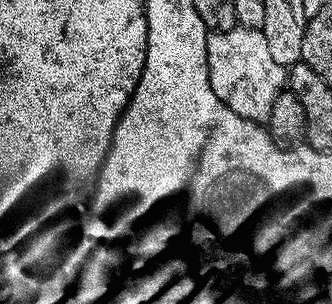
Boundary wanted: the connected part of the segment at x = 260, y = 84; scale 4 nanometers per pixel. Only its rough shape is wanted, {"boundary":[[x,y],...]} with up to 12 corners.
{"boundary":[[263,31],[206,42],[214,94],[255,124],[270,118],[286,69]]}

